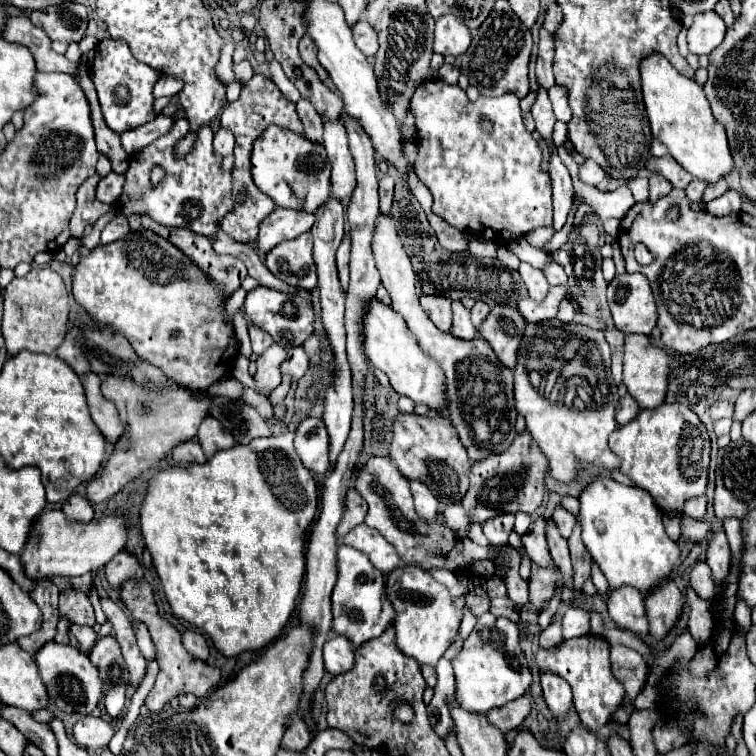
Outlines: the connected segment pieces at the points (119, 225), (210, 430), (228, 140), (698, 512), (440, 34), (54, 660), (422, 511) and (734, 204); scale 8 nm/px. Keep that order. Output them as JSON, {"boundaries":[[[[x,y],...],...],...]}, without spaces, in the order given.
{"boundaries":[[[[115,214],[103,228],[101,232],[101,244],[111,244],[119,238],[123,238],[125,234],[129,232],[129,224],[127,224],[127,218],[121,218],[119,214]]],[[[211,416],[201,422],[197,438],[199,438],[199,444],[203,446],[203,452],[207,458],[211,458],[217,450],[233,448],[233,444],[237,444],[235,438],[221,426],[221,422]]],[[[223,126],[215,132],[215,140],[213,140],[213,148],[219,156],[227,156],[233,152],[233,146],[235,146],[235,138],[233,138],[233,132],[225,130]]],[[[697,496],[697,498],[689,498],[689,502],[685,502],[685,516],[691,516],[695,520],[703,520],[705,518],[705,510],[707,510],[707,498],[705,496]]],[[[453,14],[441,16],[435,22],[435,46],[433,46],[433,50],[437,54],[461,56],[461,54],[465,54],[469,44],[471,44],[469,28],[459,18],[453,18]]],[[[47,642],[37,654],[35,660],[39,664],[39,674],[49,690],[49,696],[57,702],[63,712],[91,714],[101,702],[101,678],[99,670],[91,664],[89,656],[73,646],[61,646],[57,642]]],[[[411,482],[411,492],[413,492],[413,500],[415,500],[415,508],[417,514],[431,522],[435,520],[435,512],[439,506],[439,500],[433,496],[433,492],[425,486],[425,482]]],[[[727,190],[723,196],[707,202],[707,212],[715,216],[725,216],[741,210],[741,196],[733,190]]]]}

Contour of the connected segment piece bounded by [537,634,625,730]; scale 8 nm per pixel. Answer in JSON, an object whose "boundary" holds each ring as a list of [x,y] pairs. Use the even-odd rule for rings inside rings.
{"boundary":[[[581,636],[565,640],[557,650],[539,648],[537,664],[545,670],[553,670],[561,674],[573,690],[573,706],[581,718],[581,724],[589,730],[599,730],[608,724],[615,710],[621,706],[625,698],[623,684],[613,676],[611,658],[609,658],[609,644],[599,636]]]}

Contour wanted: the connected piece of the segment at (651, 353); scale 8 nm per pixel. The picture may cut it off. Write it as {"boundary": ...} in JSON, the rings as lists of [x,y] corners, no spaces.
{"boundary":[[[627,334],[625,338],[625,364],[623,364],[623,382],[627,384],[629,394],[639,402],[641,408],[657,408],[665,402],[667,384],[669,384],[669,356],[665,350],[655,346],[649,336]]]}

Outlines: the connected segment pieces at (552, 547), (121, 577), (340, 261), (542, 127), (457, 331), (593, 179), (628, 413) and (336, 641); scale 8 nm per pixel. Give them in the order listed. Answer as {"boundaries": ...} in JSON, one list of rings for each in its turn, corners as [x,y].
{"boundaries":[[[[549,524],[547,526],[547,544],[549,544],[549,552],[551,552],[551,558],[557,562],[557,566],[561,568],[561,574],[563,574],[563,584],[571,584],[573,580],[573,566],[571,566],[571,560],[569,560],[569,548],[567,548],[567,540],[559,534],[557,526]]],[[[121,550],[117,556],[113,556],[113,560],[109,564],[105,564],[105,574],[107,574],[107,580],[111,582],[111,586],[117,590],[129,578],[141,580],[143,568],[131,552]]],[[[345,236],[345,240],[337,250],[337,268],[339,268],[339,280],[343,290],[349,284],[349,252],[351,252],[351,244],[349,244],[349,236]]],[[[539,90],[539,96],[533,104],[533,110],[531,110],[533,118],[535,118],[535,124],[537,124],[537,132],[551,140],[551,132],[553,132],[553,124],[557,122],[555,114],[553,114],[553,108],[551,108],[551,100],[547,96],[547,90]]],[[[452,301],[452,313],[453,326],[451,332],[453,332],[453,336],[463,338],[463,340],[473,338],[477,332],[473,328],[470,310],[466,309],[461,301]]],[[[587,160],[583,166],[579,166],[579,178],[581,178],[585,184],[589,184],[589,186],[601,184],[605,176],[607,176],[605,170],[603,170],[597,162],[593,162],[593,160]]],[[[625,394],[623,398],[621,398],[621,402],[619,402],[619,406],[617,406],[617,424],[619,426],[623,426],[623,424],[627,424],[629,420],[633,420],[637,414],[639,414],[639,406],[637,406],[637,402],[629,396],[629,394]]],[[[345,636],[329,638],[323,646],[325,670],[333,676],[343,674],[353,666],[353,654],[355,654],[355,646]]]]}

